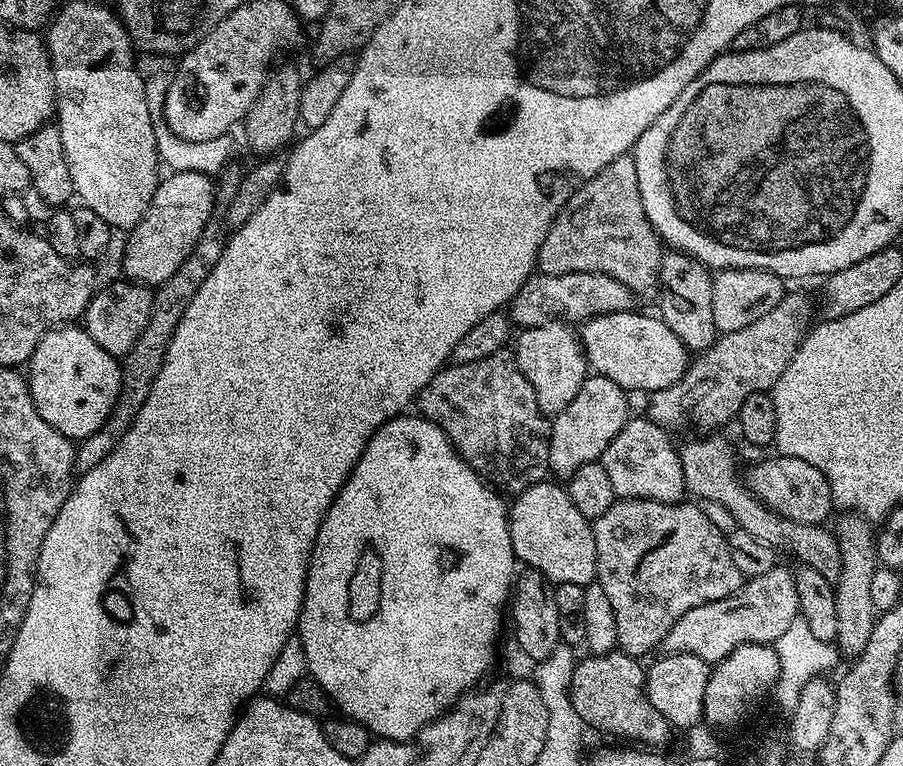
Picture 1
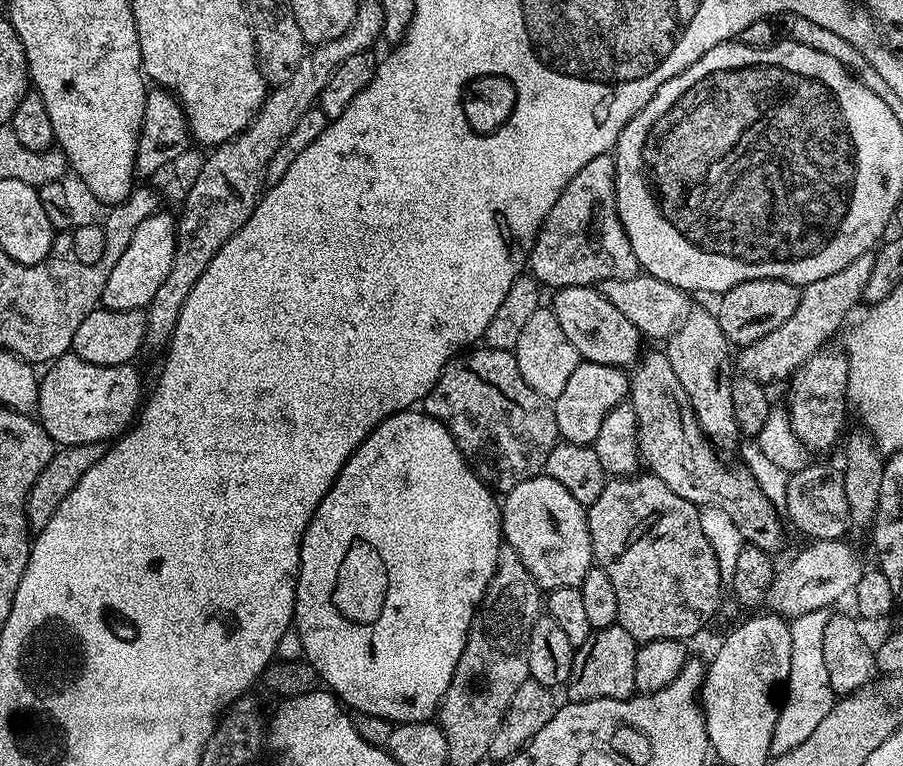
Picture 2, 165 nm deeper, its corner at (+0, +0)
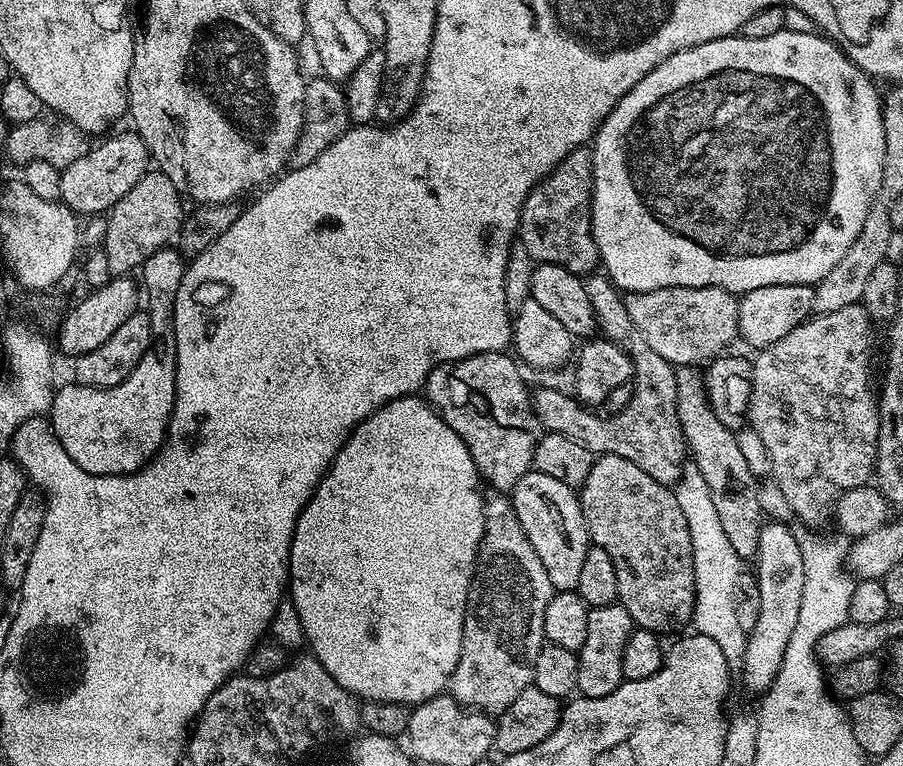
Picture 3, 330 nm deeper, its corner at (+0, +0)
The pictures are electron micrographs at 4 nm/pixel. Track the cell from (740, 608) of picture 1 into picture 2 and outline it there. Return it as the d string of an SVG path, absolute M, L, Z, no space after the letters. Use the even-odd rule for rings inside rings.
M847 539L839 540L812 540L808 545L789 562L785 568L781 567L772 579L772 585L766 597L766 604L777 616L795 618L811 612L822 612L831 609L831 604L836 604L844 595L855 593L858 586L858 578L866 570L866 564L860 561L860 556L847 544Z

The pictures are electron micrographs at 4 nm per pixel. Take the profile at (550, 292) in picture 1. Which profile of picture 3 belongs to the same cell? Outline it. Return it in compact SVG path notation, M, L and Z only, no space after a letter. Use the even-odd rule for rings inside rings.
M659 288L649 292L627 293L624 301L626 310L630 310L630 318L646 337L647 344L674 366L696 366L701 363L699 360L711 361L721 355L727 349L724 347L738 336L737 297L724 288Z

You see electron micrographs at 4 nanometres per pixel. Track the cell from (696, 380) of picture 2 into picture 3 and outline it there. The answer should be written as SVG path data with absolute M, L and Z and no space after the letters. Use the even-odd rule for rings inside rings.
M680 366L676 368L676 405L678 406L678 422L682 426L684 443L694 467L700 471L702 478L706 478L710 498L714 498L714 510L718 510L718 518L722 521L722 530L725 532L730 546L734 546L734 554L738 554L741 561L751 561L760 548L760 530L766 516L762 510L762 498L760 497L762 484L750 470L750 466L746 462L746 454L742 454L739 435L733 429L724 426L718 420L718 414L714 414L708 401L708 391L704 385L704 372L699 367Z

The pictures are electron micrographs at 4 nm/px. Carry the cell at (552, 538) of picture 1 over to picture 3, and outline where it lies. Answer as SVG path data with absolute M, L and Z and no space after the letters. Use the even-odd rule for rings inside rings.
M533 470L516 483L510 493L510 499L514 514L518 514L518 522L522 522L522 530L526 530L526 538L530 538L530 546L534 546L534 554L538 554L542 566L546 566L546 574L550 574L553 589L558 592L575 590L582 574L582 562L586 559L590 547L588 527L582 514L579 495L570 486L558 482L558 478L550 478L550 474Z

